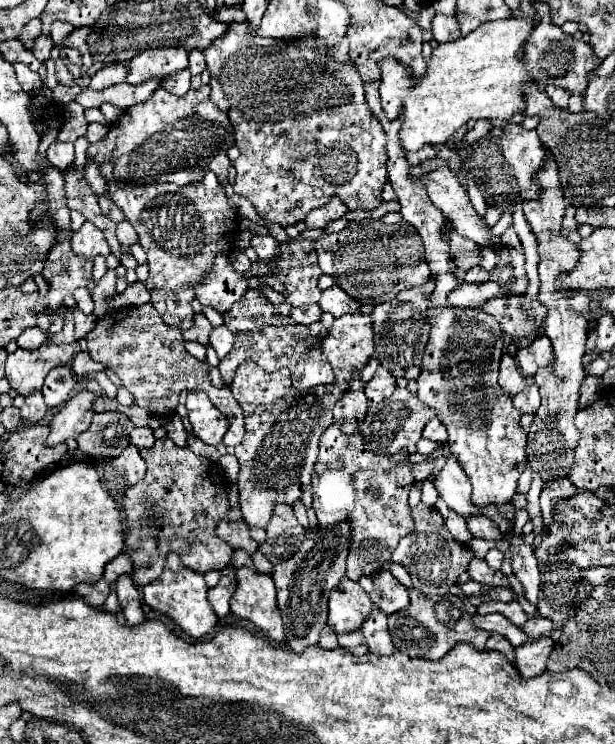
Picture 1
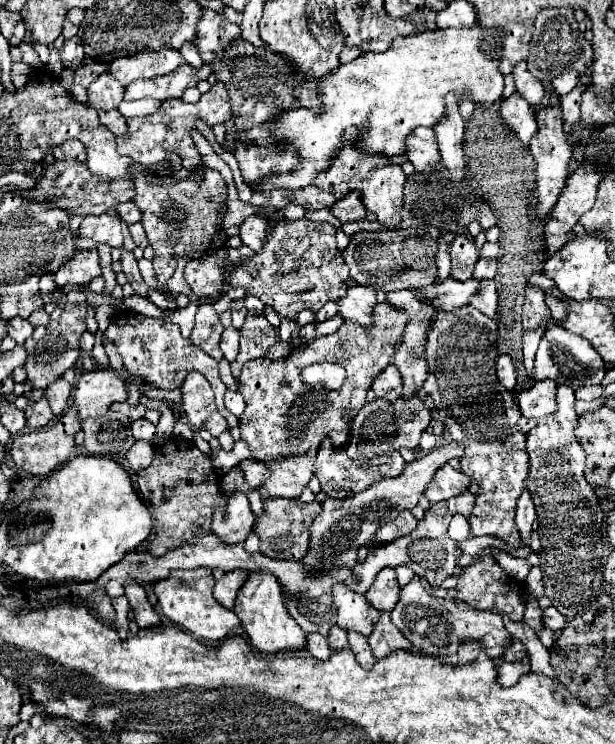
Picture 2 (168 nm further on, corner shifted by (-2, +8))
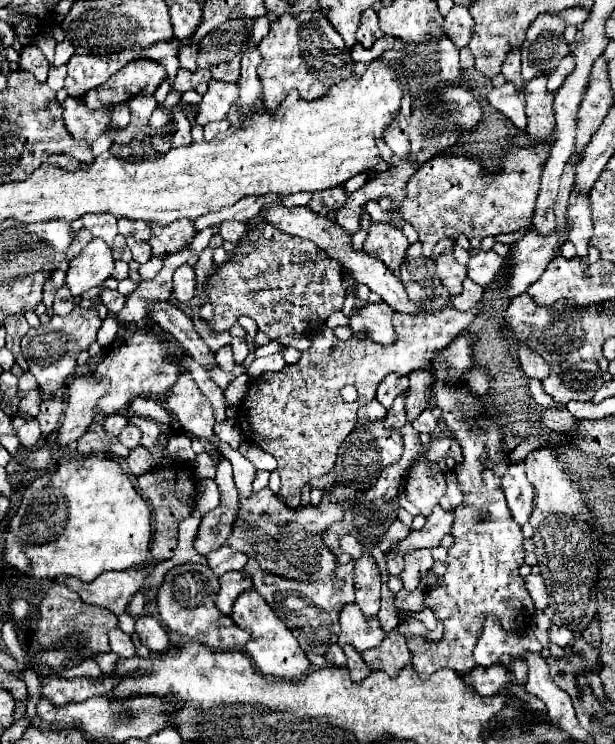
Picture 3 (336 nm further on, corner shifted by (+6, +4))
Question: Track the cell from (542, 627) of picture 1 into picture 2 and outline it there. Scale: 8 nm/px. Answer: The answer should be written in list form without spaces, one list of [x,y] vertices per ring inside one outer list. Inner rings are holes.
[[[553,606],[543,612],[543,622],[545,622],[545,626],[551,628],[553,632],[563,630],[563,628],[567,626],[567,618],[565,618],[563,614],[559,614],[559,610],[555,610]]]

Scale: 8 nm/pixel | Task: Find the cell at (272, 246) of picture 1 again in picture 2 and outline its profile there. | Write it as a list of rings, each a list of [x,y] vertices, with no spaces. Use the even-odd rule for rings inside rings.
[[[249,216],[239,226],[239,238],[253,252],[263,248],[263,236],[267,236],[267,218],[265,216]]]

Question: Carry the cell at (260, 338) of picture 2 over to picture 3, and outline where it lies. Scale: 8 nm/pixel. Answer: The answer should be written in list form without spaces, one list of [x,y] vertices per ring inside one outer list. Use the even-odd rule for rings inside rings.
[[[233,338],[231,342],[233,348],[233,356],[235,356],[235,364],[243,364],[243,360],[247,358],[247,342],[243,338]]]

